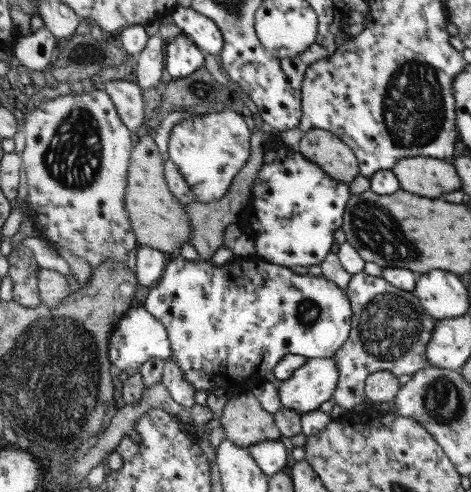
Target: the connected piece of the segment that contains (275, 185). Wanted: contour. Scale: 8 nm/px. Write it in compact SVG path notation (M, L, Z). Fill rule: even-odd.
M285 144L275 150L264 152L265 163L255 179L250 205L242 211L245 221L245 232L249 228L253 236L256 256L269 262L285 267L317 266L331 254L335 242L335 231L340 228L345 203L351 195L349 184L336 181L321 165L307 159L301 151L295 152Z

